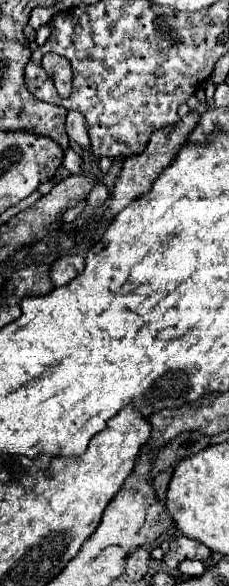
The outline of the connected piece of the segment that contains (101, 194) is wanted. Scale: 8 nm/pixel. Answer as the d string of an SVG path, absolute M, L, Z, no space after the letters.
M99 181L99 183L95 183L95 187L91 189L87 201L89 201L91 207L99 207L99 205L105 203L107 197L109 197L109 189L107 189L107 185L105 185L103 181Z

